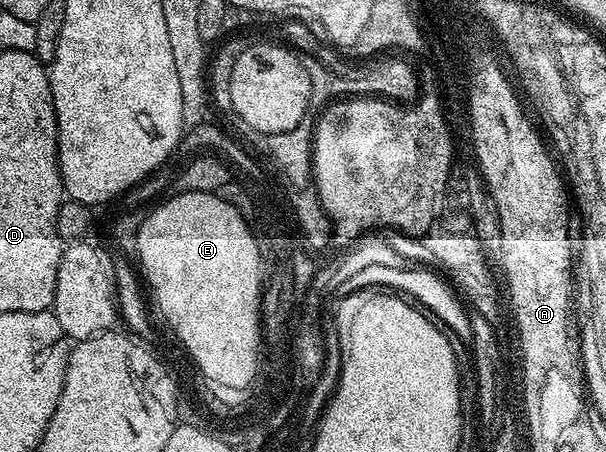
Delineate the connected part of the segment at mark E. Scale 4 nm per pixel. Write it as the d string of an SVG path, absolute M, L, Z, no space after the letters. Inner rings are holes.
M185 193L177 194L164 200L156 211L149 213L141 223L137 236L136 254L140 258L139 269L142 271L143 281L147 289L152 289L156 297L156 306L160 314L172 325L172 330L177 334L181 346L191 346L194 360L198 360L198 368L208 370L212 378L220 378L227 385L241 385L248 378L248 362L254 362L256 356L256 284L254 284L254 270L252 270L252 250L248 250L248 234L251 231L244 218L226 200L216 198L212 194Z

